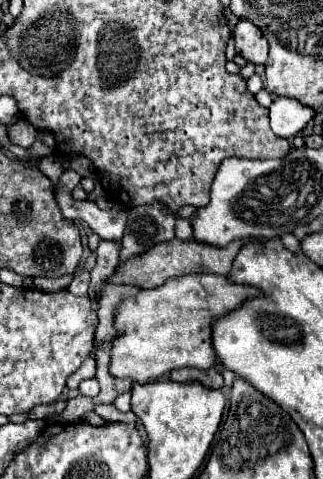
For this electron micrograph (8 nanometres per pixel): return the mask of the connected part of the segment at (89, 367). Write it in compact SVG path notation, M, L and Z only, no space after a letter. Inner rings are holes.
M89 355L89 357L81 363L81 367L67 379L67 387L69 387L69 389L77 389L77 385L79 385L83 379L91 379L91 377L95 377L95 357L93 357L93 355Z

